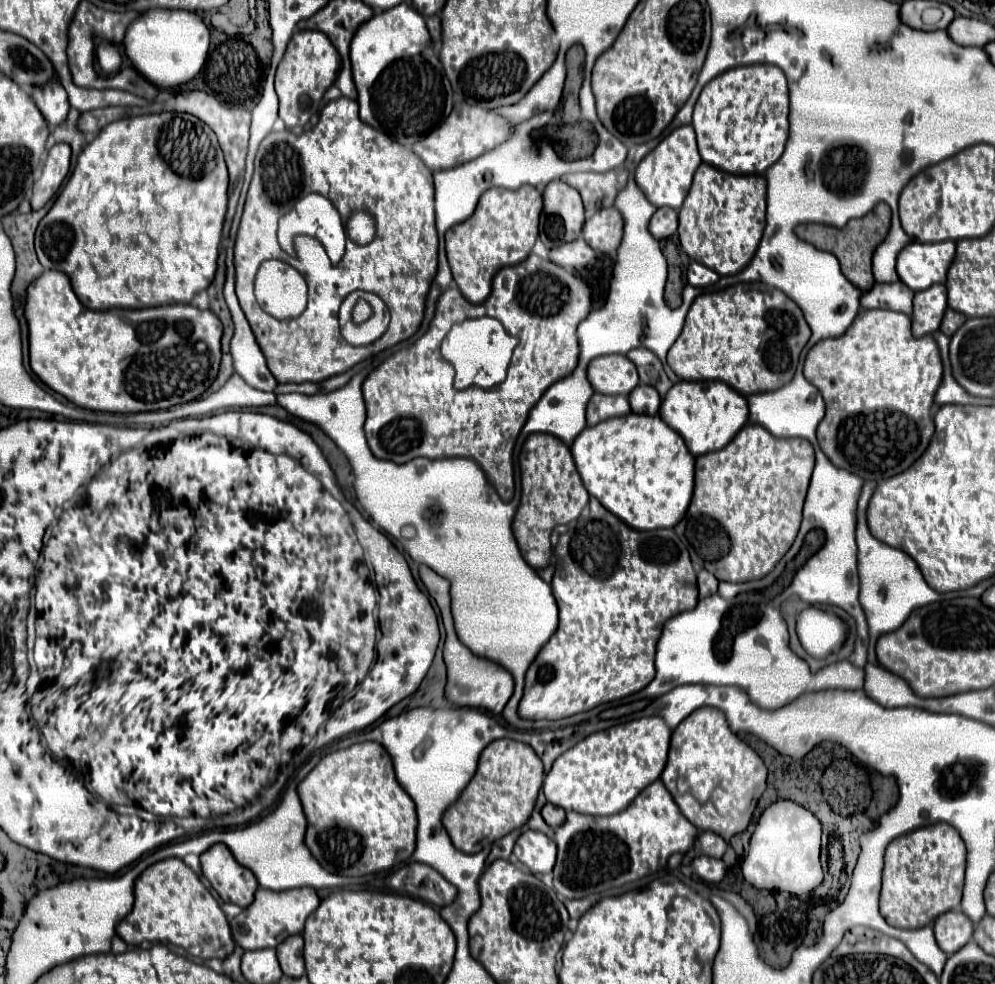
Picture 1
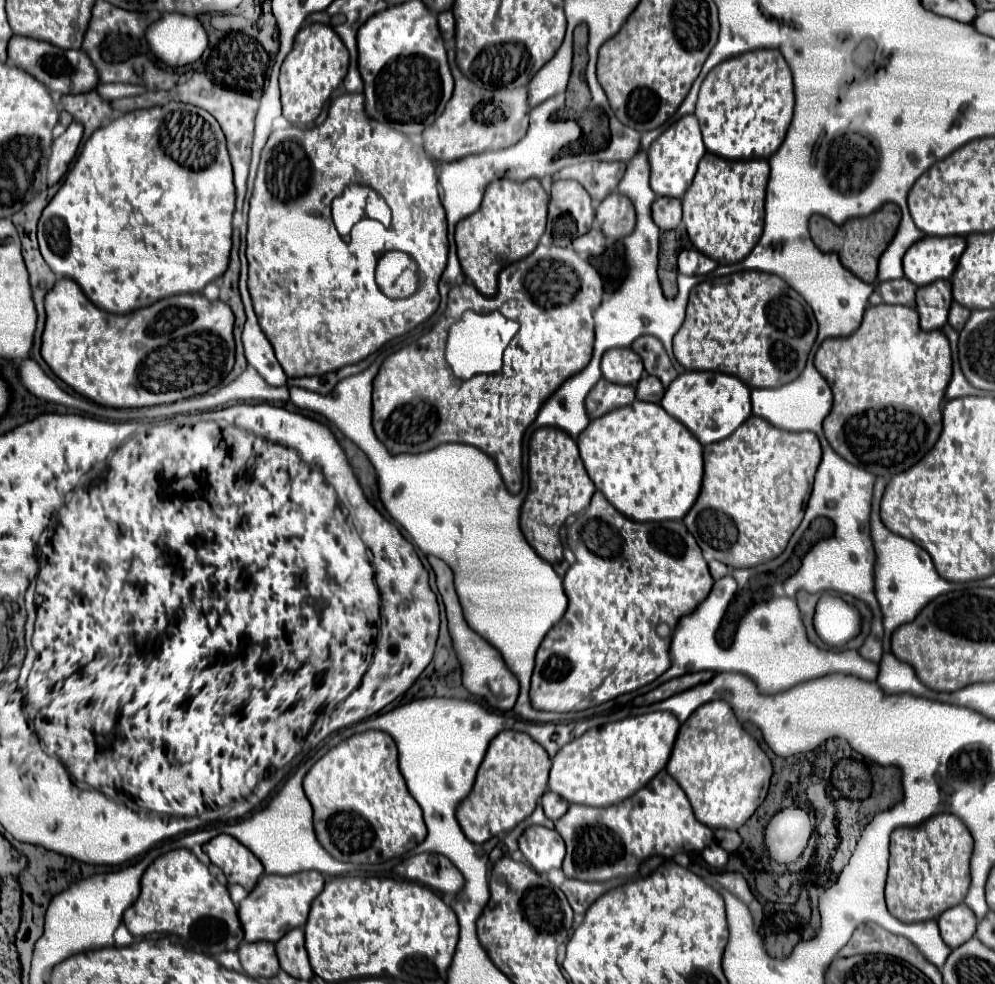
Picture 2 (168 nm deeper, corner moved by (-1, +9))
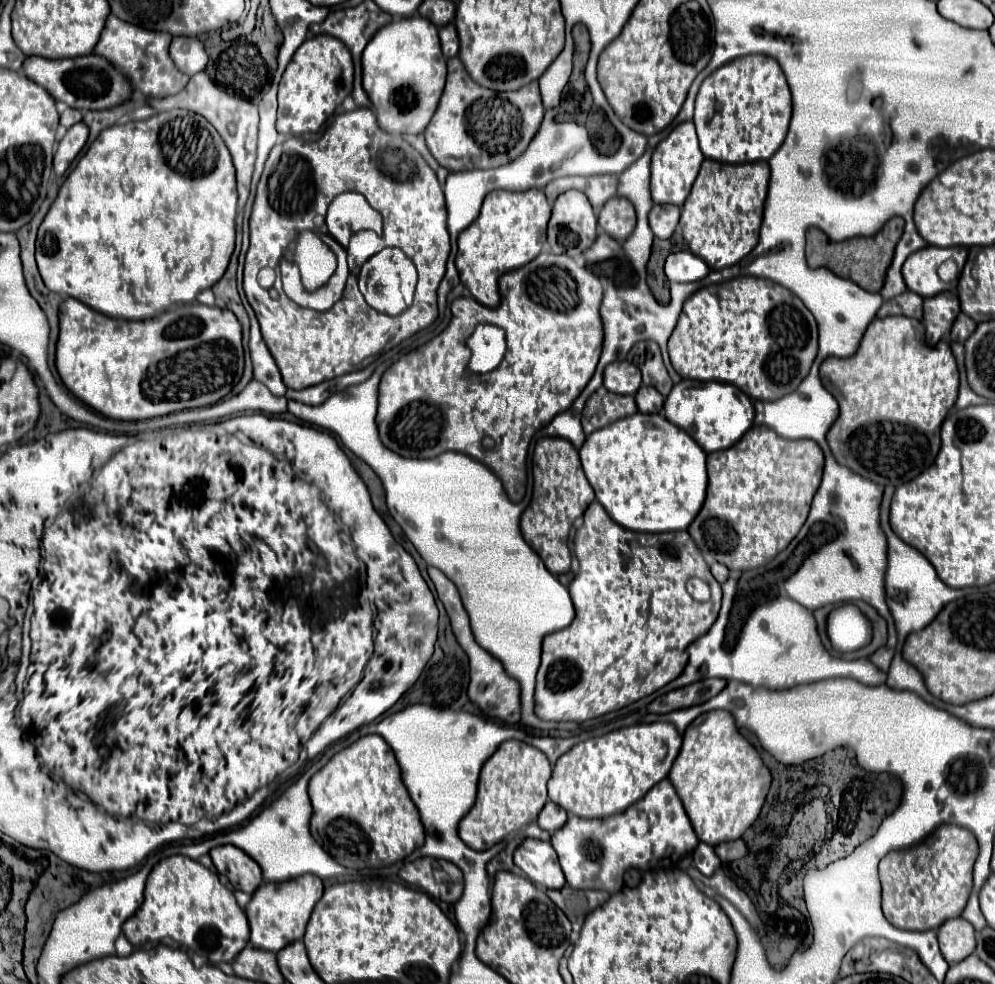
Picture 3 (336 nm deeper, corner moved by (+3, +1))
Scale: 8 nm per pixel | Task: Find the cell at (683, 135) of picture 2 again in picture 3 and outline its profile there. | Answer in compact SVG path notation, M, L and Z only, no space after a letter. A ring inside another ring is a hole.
M684 121L680 123L664 141L658 143L658 147L652 153L652 199L654 203L670 203L670 205L678 205L682 207L682 203L686 201L692 183L698 175L698 169L704 161L704 155L698 147L698 139L696 139L696 129L692 121Z

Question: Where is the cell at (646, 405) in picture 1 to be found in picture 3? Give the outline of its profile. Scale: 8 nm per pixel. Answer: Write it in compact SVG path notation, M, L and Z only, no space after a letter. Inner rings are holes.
M642 385L636 393L636 405L638 405L640 413L662 413L664 397L654 387Z

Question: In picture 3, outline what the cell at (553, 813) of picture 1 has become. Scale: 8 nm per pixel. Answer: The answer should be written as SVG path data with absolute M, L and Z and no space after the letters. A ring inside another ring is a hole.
M548 801L548 803L544 805L544 809L540 811L540 815L538 815L538 825L540 825L544 831L554 833L554 831L558 831L558 829L566 823L566 819L568 819L566 811L564 811L562 807L558 807L556 803Z

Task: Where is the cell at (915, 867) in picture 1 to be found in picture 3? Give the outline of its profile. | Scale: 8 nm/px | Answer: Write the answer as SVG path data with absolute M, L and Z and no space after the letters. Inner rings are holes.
M940 825L928 839L906 849L906 883L892 881L892 857L898 859L898 855L890 853L880 861L882 911L890 923L898 929L928 931L938 929L948 919L960 917L972 891L972 867L978 857L976 837L968 829Z

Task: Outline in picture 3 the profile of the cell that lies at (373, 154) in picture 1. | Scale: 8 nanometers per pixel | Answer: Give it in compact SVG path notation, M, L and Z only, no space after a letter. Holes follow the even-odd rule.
M360 107L348 113L340 113L334 117L334 123L328 127L328 131L318 141L306 141L300 137L290 137L284 143L276 145L270 151L270 157L266 161L264 173L258 183L256 201L250 217L250 249L246 253L246 265L244 265L244 291L246 297L260 321L262 337L276 359L276 365L280 367L282 379L290 389L306 389L312 385L318 385L322 381L330 381L334 377L360 371L368 367L376 357L390 351L404 339L412 337L420 329L426 329L432 325L438 317L438 301L436 291L438 285L446 273L446 261L450 255L450 235L446 229L446 203L442 187L436 179L436 173L428 167L428 163L422 159L422 155L410 147L400 135L390 135L382 131L376 123L376 115L372 109ZM346 191L356 191L366 197L366 201L382 215L382 243L386 247L398 247L406 253L408 259L418 269L418 287L414 293L414 303L404 313L390 317L376 309L372 309L362 293L358 291L356 279L348 279L348 285L344 289L342 301L334 305L334 309L326 313L316 313L312 309L304 309L290 301L286 293L282 293L282 283L276 279L272 289L264 289L258 283L258 271L262 267L278 269L278 261L282 253L286 251L288 243L298 237L296 251L294 251L294 263L298 263L303 285L309 291L314 291L326 283L326 279L336 269L334 253L328 245L320 241L316 233L326 233L326 209L330 201Z

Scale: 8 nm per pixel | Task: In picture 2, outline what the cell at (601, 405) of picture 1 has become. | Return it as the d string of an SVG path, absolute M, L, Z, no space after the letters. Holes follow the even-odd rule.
M600 379L586 397L586 411L590 419L596 419L612 409L632 405L634 399L636 399L634 385L616 385L606 379Z

